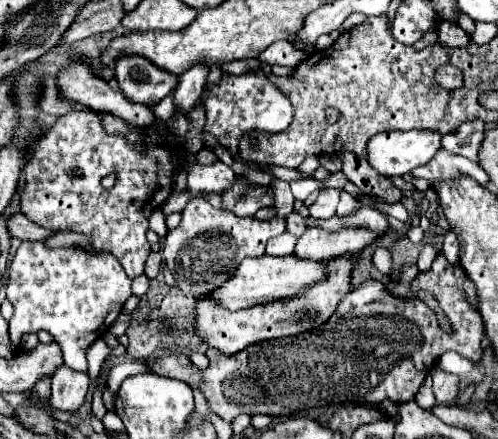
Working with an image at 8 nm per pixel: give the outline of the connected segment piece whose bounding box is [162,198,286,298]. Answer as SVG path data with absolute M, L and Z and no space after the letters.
M194 198L184 208L180 226L168 232L162 246L162 256L180 290L198 298L202 292L210 292L210 288L218 288L218 284L224 284L230 276L234 276L234 268L238 268L246 256L262 256L266 242L280 236L284 230L284 218L240 218L234 212L212 208L206 198Z

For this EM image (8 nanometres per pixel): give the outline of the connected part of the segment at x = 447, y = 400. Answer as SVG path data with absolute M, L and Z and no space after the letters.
M432 370L432 392L436 396L436 404L454 404L460 392L460 380L454 374L442 372L442 370Z

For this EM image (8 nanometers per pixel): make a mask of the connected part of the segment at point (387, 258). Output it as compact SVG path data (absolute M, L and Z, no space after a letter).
M378 247L373 256L373 263L380 272L391 278L392 256L387 249Z

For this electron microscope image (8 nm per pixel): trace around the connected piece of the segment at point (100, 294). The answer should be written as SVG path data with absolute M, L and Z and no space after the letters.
M22 242L20 248L16 250L12 262L10 262L10 278L6 284L8 300L14 306L14 316L10 320L10 344L16 350L20 346L20 338L26 332L40 332L46 330L54 336L54 340L62 346L64 354L64 364L78 370L86 372L88 362L86 362L86 348L102 338L108 328L116 322L118 314L122 312L124 302L132 296L130 290L130 278L126 276L124 268L116 260L114 254L110 252L100 252L100 254L90 254L78 248L62 248L62 250L52 250L44 246L42 242Z

